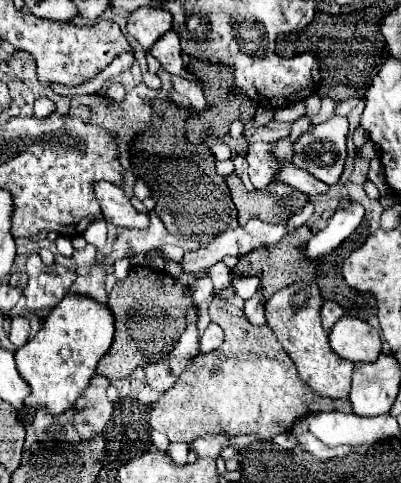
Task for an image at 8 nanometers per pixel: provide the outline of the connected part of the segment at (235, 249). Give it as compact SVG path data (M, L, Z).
M252 218L246 222L246 226L238 226L236 230L222 232L210 246L202 250L186 252L180 266L186 272L198 272L220 262L224 256L244 256L254 248L272 246L280 242L284 234L286 234L284 224L270 226L258 218Z

